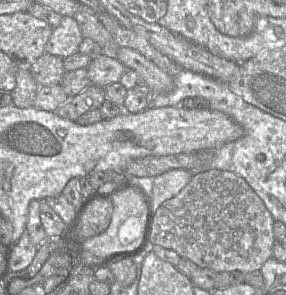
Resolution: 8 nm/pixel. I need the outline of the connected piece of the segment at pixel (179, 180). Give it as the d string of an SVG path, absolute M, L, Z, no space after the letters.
M173 169L153 178L152 219L158 208L175 197L192 180L193 172L187 169Z

